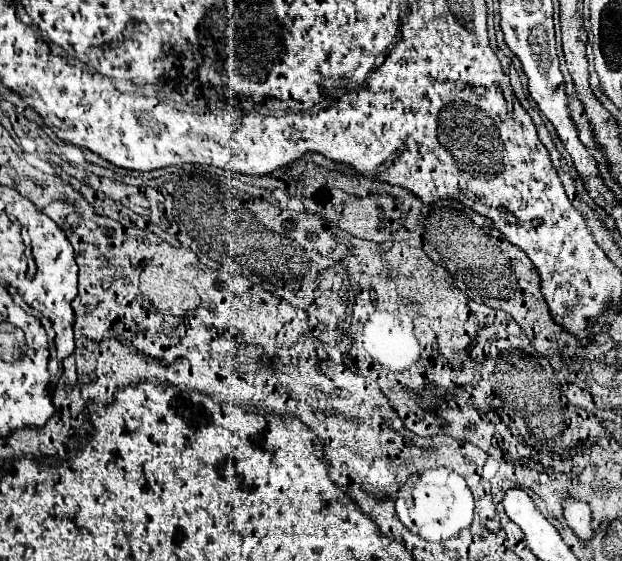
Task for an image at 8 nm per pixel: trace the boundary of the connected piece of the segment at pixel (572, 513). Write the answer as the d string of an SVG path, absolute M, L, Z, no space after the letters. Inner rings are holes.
M564 498L562 516L568 522L568 526L572 528L572 532L576 534L576 538L580 538L582 542L590 542L594 538L596 532L592 530L592 510L588 504L584 504L582 500Z

